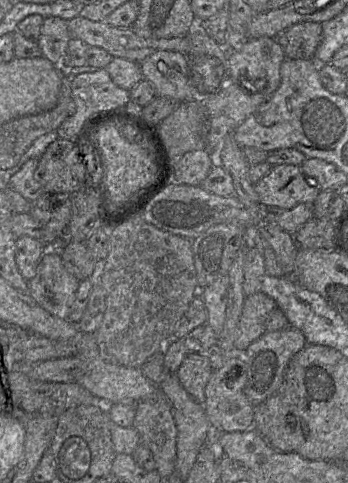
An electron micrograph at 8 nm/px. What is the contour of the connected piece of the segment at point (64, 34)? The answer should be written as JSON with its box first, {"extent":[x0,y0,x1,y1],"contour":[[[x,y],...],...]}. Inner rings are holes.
{"extent":[38,16,71,66],"contour":[[[56,16],[44,18],[38,45],[42,56],[62,66],[68,42],[71,39],[67,21]]]}

